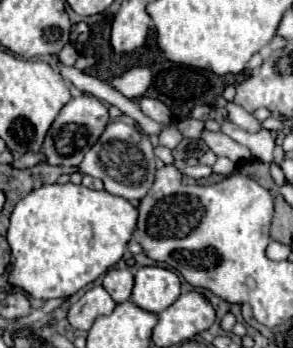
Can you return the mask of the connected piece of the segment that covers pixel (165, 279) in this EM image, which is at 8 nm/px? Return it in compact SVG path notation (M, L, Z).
M145 266L135 272L135 286L131 300L153 314L169 308L181 294L179 276L161 266Z

